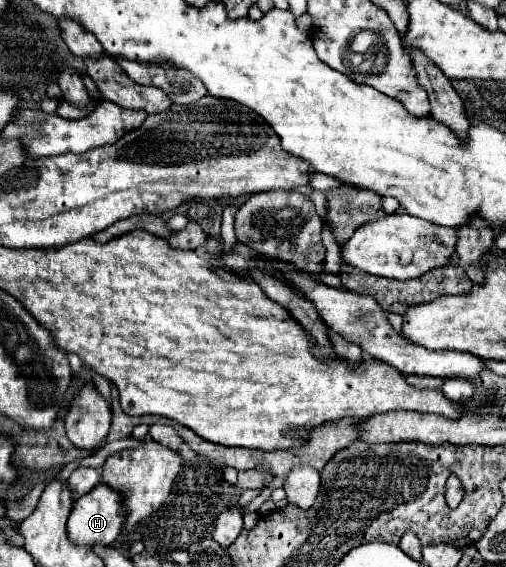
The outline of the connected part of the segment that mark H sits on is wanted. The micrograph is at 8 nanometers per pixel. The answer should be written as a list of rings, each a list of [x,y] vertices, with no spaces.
[[[96,485],[90,493],[80,497],[74,503],[74,509],[68,517],[68,539],[78,547],[94,549],[98,545],[112,545],[120,535],[120,527],[124,523],[124,507],[120,507],[120,497],[104,485]]]

